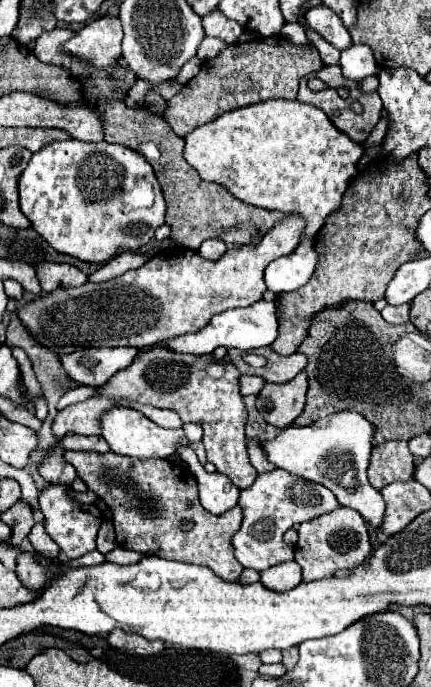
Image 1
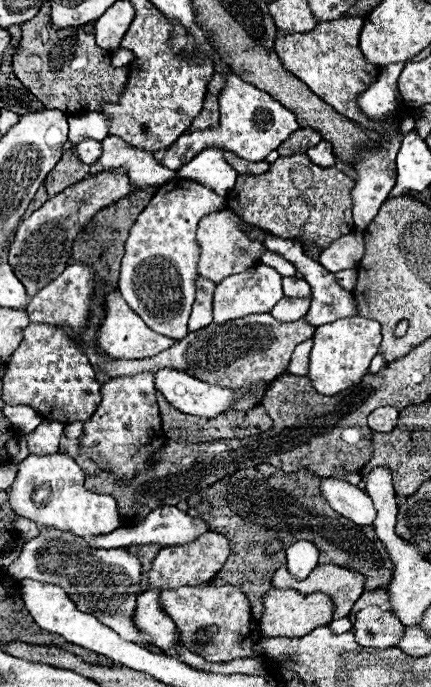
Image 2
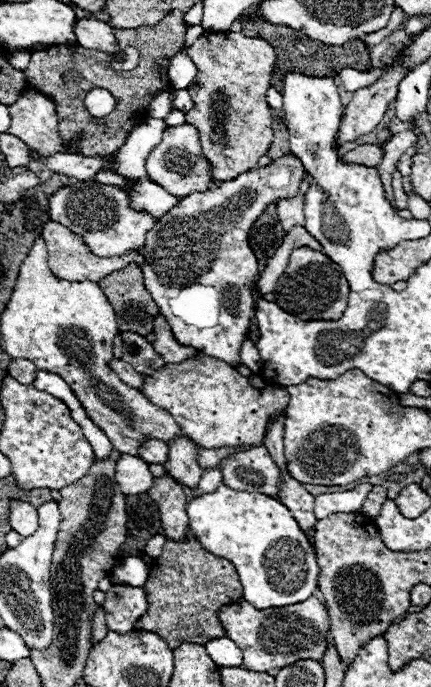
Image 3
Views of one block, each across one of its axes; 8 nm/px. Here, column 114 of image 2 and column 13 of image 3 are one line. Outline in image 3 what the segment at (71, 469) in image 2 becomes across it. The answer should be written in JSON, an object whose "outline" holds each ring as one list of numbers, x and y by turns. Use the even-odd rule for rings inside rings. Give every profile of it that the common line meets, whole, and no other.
{"outline":[[14,502,10,510,10,526,20,536,30,536,38,528,38,514,36,508,30,504]]}

